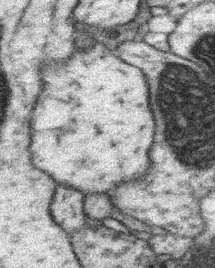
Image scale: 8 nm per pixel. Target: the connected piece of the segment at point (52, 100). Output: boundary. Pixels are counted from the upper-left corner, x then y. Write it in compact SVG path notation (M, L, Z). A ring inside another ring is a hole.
M95 44L87 50L75 52L73 58L69 58L65 64L45 66L43 82L43 92L31 118L33 164L37 164L37 168L49 174L57 184L65 184L57 186L51 212L53 220L72 236L87 225L83 194L107 192L121 182L129 182L143 176L149 168L149 148L153 146L155 136L155 120L149 108L149 88L143 72L113 56L105 48L105 44Z

